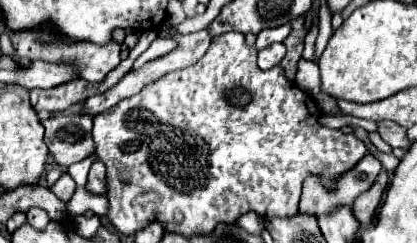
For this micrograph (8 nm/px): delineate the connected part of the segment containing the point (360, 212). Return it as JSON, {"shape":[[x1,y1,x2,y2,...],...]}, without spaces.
{"shape":[[381,171,377,181,373,183,373,187,369,191,365,191,365,195,359,195,353,203,353,215,359,223,371,223,373,215,377,211,377,207,381,205,382,195,385,192,385,185,387,185,389,177,387,171]]}

